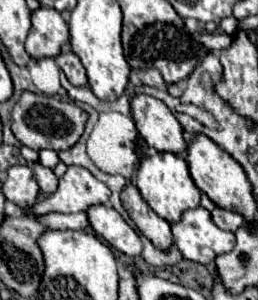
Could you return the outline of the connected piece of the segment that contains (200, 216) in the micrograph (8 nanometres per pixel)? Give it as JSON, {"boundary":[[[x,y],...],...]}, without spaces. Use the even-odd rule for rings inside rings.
{"boundary":[[[202,207],[186,211],[182,221],[172,225],[172,235],[180,253],[196,263],[212,263],[218,255],[232,251],[236,243],[234,233],[216,227]]]}

